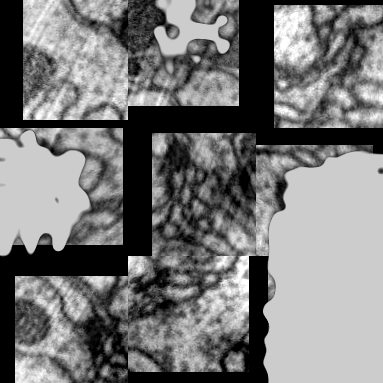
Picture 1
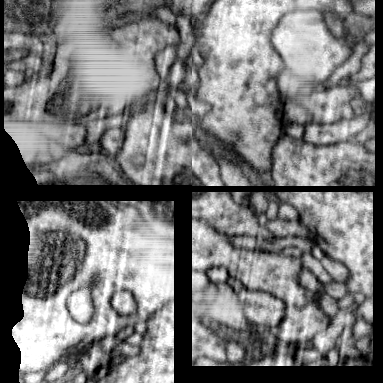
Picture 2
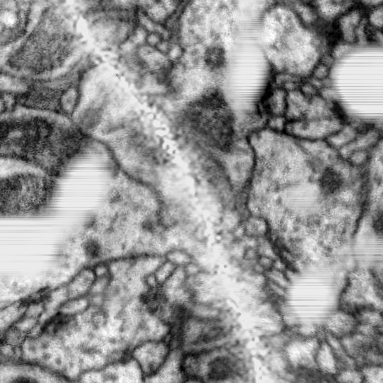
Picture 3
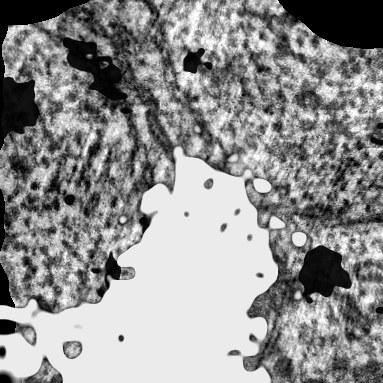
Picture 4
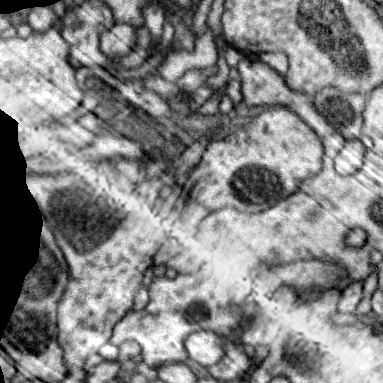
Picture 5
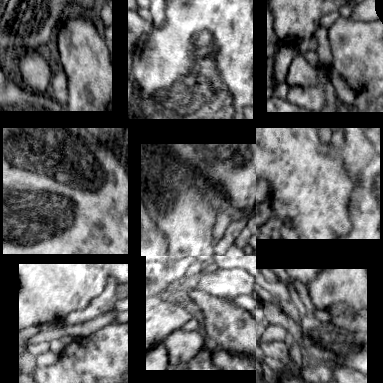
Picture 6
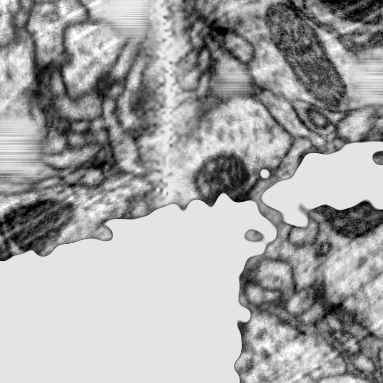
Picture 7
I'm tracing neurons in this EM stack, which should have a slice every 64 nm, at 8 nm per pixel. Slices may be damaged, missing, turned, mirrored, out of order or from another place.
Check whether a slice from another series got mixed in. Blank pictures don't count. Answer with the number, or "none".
4

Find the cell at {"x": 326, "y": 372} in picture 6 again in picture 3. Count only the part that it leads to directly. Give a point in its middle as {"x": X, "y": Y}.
{"x": 351, "y": 380}

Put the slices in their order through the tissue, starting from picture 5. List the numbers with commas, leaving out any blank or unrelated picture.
5, 7, 1, 2, 3, 6

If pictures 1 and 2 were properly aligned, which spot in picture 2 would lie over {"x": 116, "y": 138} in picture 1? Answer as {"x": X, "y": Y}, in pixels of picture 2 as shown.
{"x": 295, "y": 282}

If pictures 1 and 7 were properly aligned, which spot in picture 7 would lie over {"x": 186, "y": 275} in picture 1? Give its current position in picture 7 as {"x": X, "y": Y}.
{"x": 284, "y": 301}

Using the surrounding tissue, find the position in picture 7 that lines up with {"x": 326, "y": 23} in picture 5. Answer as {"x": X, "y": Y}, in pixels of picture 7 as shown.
{"x": 297, "y": 40}

